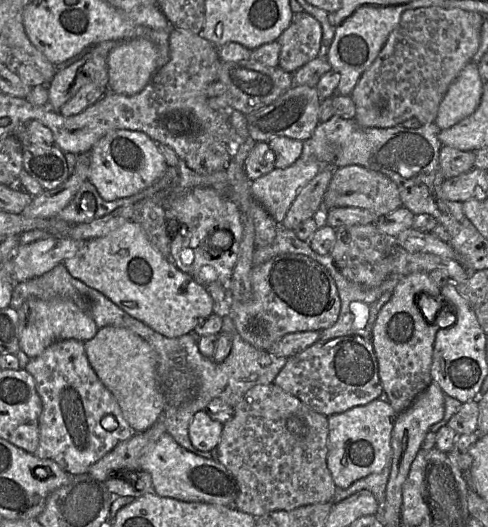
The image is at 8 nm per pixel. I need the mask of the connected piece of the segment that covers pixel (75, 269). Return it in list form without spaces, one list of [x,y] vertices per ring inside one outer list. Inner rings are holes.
[[[128,221],[105,236],[88,240],[64,265],[70,275],[99,291],[120,309],[168,338],[191,333],[196,325],[214,313],[214,301],[205,286],[179,270],[174,263],[157,250],[144,229],[134,221]]]

